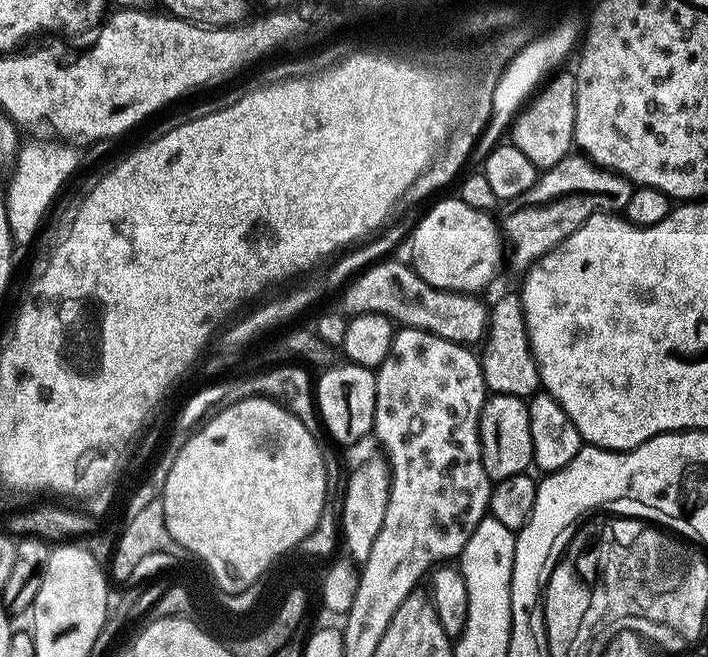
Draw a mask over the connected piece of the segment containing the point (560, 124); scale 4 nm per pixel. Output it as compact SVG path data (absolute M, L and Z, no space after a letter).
M568 71L562 73L561 76L555 76L556 75L553 75L551 79L549 79L547 83L545 83L543 87L541 87L539 91L524 104L520 111L516 113L510 125L511 143L516 144L518 150L522 150L522 154L526 154L526 158L530 158L530 162L534 162L537 169L540 170L551 170L558 162L562 162L564 157L573 151L576 138L575 75L573 75L571 71Z

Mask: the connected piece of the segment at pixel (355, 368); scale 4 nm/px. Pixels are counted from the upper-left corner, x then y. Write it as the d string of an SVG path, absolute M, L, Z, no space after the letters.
M344 362L341 368L324 372L314 384L316 407L323 427L340 444L356 444L373 431L376 423L376 372L361 364Z

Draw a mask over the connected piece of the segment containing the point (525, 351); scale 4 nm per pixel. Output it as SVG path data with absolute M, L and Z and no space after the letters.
M519 295L500 296L496 300L496 305L494 303L491 305L487 331L478 352L478 359L484 375L484 387L489 393L521 398L536 395L541 387L540 375L532 357L532 348L528 345L524 308L520 304Z

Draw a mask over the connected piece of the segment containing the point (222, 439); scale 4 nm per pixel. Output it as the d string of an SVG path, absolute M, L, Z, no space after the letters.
M252 396L248 400L221 407L203 427L189 435L188 441L182 446L173 462L169 477L166 478L162 499L164 501L165 524L171 529L172 536L183 542L188 542L192 549L197 549L200 558L204 557L215 569L219 581L232 588L240 588L243 583L256 579L259 571L271 569L277 563L277 555L280 551L287 549L292 552L293 549L302 544L303 540L317 526L321 513L326 509L324 494L328 490L330 474L325 468L325 453L320 453L320 444L315 438L314 432L306 430L304 423L288 411L283 403L271 398Z

